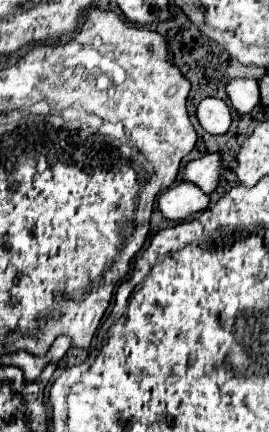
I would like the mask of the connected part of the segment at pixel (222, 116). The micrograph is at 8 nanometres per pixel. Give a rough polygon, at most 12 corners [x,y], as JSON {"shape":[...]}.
{"shape":[[220,98],[198,104],[198,120],[210,134],[226,134],[230,108]]}

